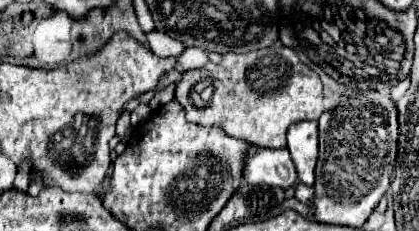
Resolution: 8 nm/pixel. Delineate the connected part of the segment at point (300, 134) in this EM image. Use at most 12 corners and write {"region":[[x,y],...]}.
{"region":[[318,121],[288,127],[288,151],[304,185],[318,161]]}

